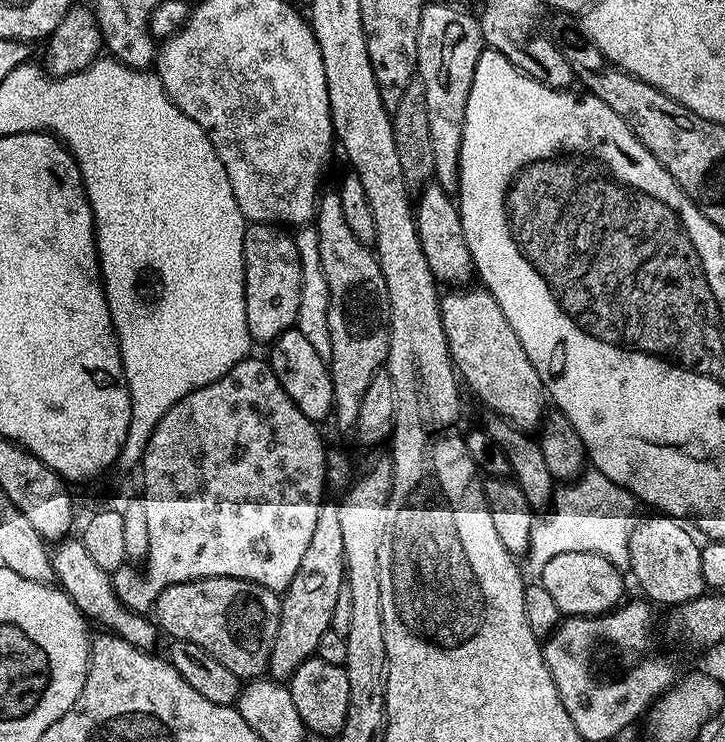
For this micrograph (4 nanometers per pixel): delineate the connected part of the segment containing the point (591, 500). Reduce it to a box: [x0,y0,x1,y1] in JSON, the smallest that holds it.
[526,471,638,574]

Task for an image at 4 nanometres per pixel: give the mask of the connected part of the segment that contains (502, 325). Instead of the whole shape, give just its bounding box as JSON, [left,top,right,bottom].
[440,287,546,433]

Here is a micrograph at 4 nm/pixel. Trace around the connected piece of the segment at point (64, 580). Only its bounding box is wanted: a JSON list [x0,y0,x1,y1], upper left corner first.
[51,538,158,649]

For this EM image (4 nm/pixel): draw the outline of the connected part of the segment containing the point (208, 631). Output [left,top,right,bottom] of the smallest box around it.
[154,576,281,678]

